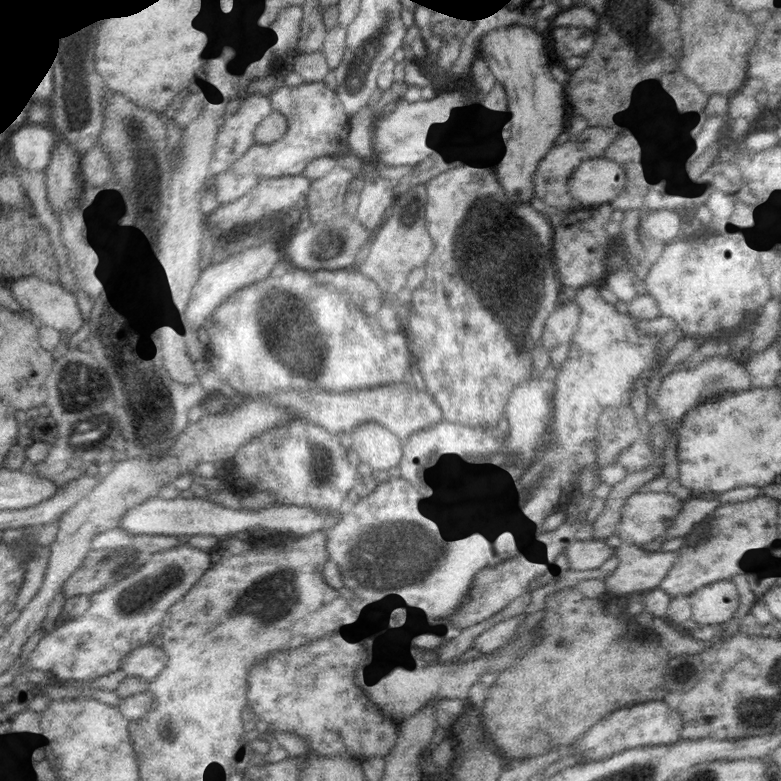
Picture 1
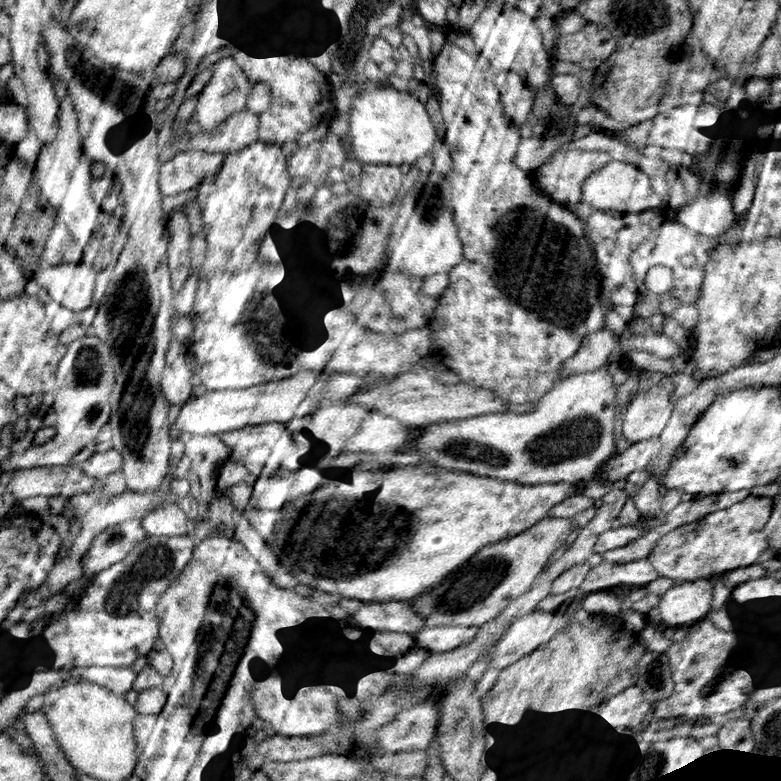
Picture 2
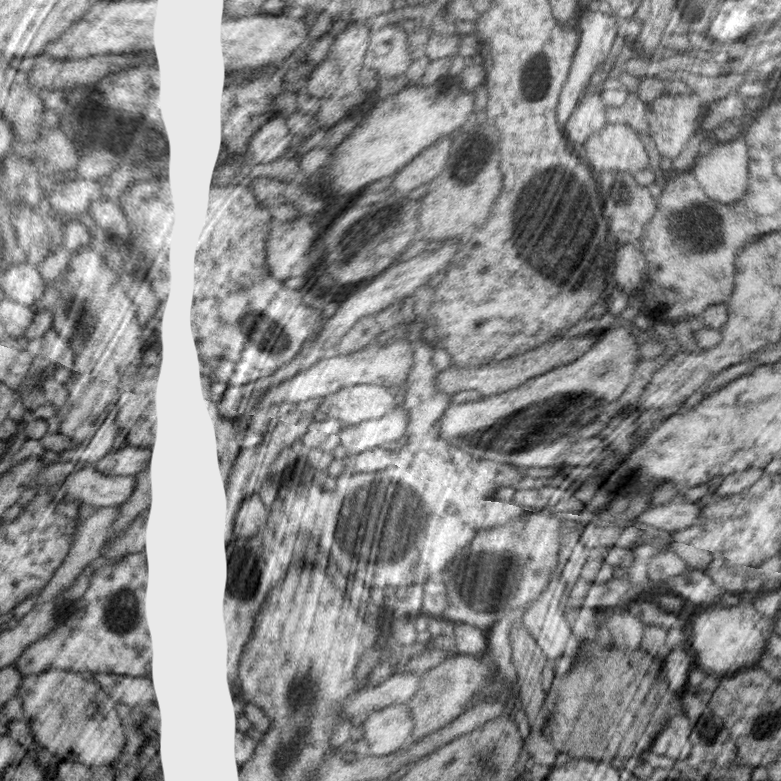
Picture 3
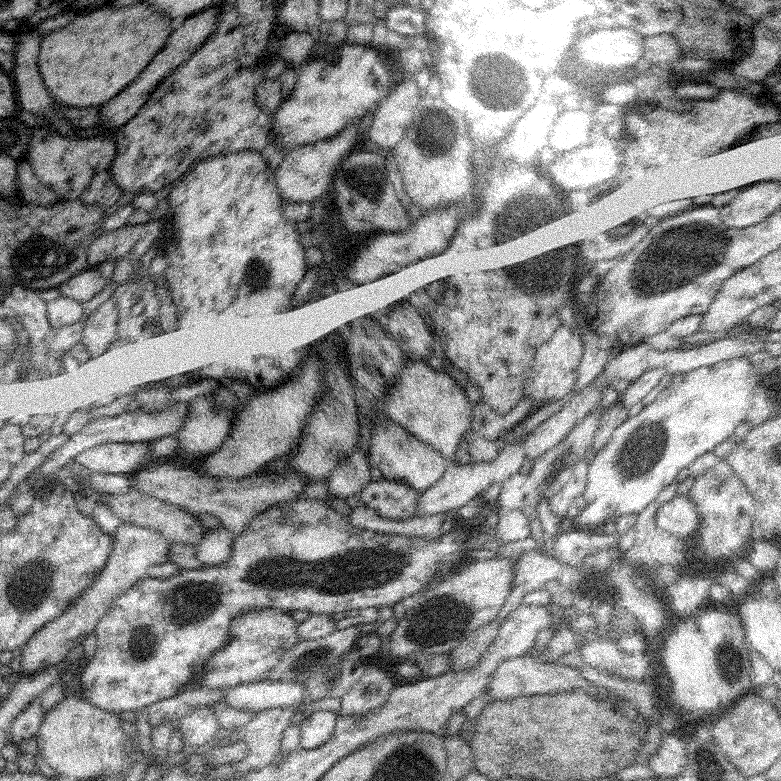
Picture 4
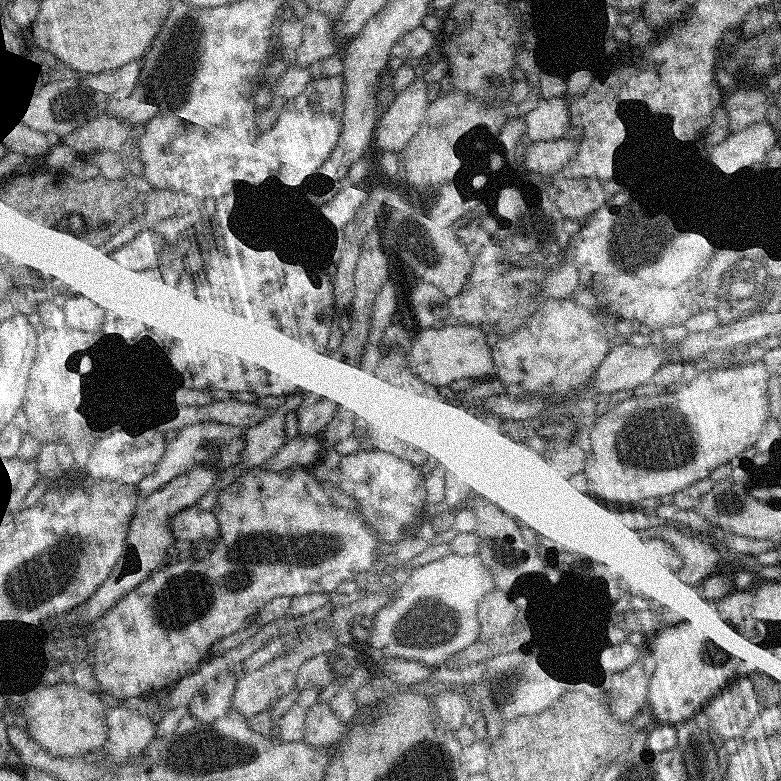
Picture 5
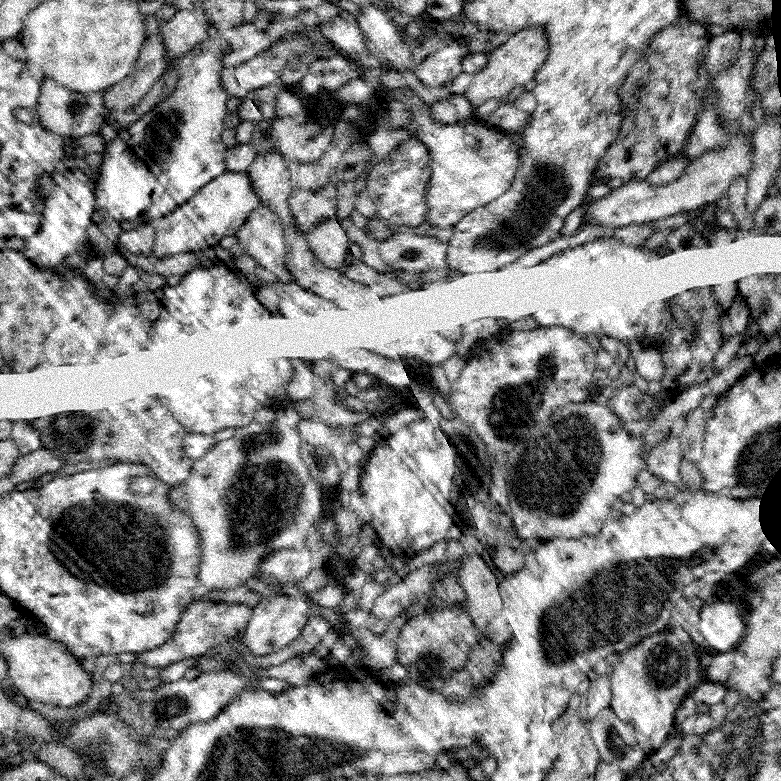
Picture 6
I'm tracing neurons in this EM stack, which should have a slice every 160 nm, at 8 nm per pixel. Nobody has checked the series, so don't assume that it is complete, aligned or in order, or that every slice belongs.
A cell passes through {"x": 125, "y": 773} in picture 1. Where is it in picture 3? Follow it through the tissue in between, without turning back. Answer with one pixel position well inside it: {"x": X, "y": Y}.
{"x": 73, "y": 718}

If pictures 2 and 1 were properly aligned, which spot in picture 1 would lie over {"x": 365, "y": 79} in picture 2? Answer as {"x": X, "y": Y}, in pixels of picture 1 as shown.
{"x": 372, "y": 97}

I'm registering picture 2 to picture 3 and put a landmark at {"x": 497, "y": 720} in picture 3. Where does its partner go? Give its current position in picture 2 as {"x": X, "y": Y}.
{"x": 413, "y": 740}

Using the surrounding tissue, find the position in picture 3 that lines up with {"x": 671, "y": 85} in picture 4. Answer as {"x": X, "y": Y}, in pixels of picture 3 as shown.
{"x": 643, "y": 55}

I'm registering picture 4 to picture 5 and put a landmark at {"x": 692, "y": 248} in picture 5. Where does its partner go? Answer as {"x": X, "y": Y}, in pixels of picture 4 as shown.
{"x": 718, "y": 275}

